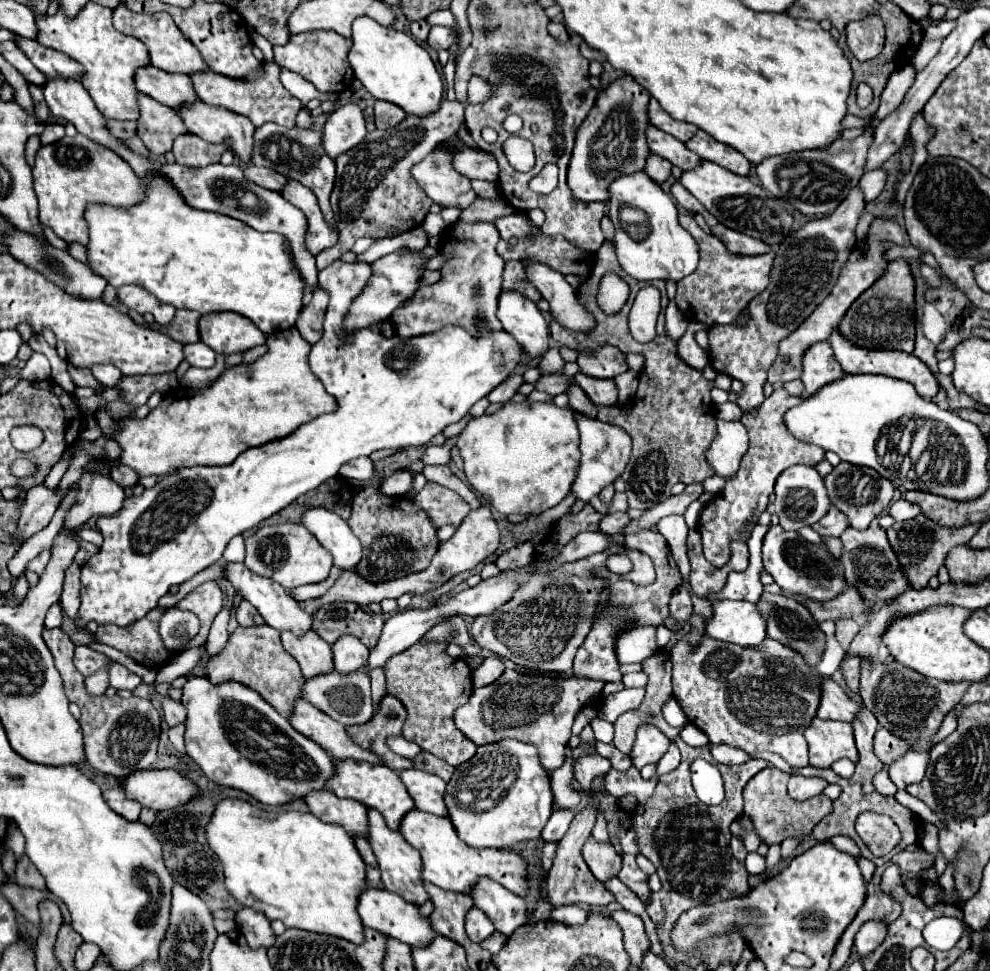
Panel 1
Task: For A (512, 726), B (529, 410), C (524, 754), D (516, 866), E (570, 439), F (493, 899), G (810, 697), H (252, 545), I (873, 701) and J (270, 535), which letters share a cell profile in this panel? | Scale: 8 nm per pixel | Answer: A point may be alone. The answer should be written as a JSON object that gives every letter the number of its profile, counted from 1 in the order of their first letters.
{"A":1,"B":2,"C":3,"D":4,"E":2,"F":5,"G":6,"H":7,"I":8,"J":7}

